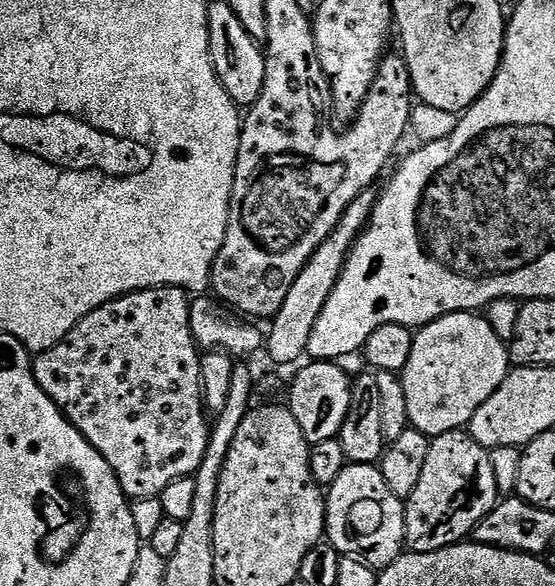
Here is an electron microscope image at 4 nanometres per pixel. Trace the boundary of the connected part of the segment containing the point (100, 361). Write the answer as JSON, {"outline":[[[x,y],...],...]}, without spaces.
{"outline":[[[153,286],[150,290],[137,290],[135,294],[124,294],[121,298],[116,298],[102,308],[90,312],[90,316],[83,318],[62,341],[54,344],[54,348],[35,355],[32,375],[35,376],[36,383],[40,385],[42,392],[46,392],[46,396],[50,396],[52,403],[64,413],[68,423],[103,456],[106,464],[110,464],[110,468],[114,468],[114,472],[118,476],[118,484],[125,496],[129,500],[136,500],[136,498],[156,500],[166,488],[166,484],[174,484],[174,480],[194,475],[202,464],[203,457],[210,451],[210,444],[208,444],[209,415],[206,413],[204,405],[204,383],[200,381],[201,357],[201,351],[196,345],[190,328],[189,295],[179,286]]]}

